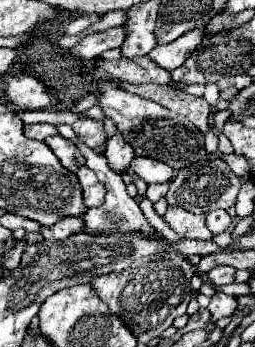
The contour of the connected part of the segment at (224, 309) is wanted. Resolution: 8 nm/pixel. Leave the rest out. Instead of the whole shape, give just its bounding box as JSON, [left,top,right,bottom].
[208,293,236,324]

